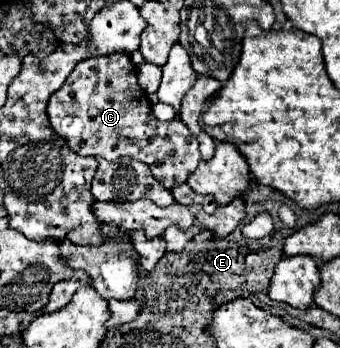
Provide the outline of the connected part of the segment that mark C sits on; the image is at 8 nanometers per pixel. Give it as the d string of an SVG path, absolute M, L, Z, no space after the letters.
M126 54L88 58L88 60L80 62L74 68L74 72L66 78L64 86L56 94L52 94L52 98L48 102L48 116L50 116L52 128L68 142L72 152L76 152L80 156L96 156L96 158L108 158L108 160L118 160L124 156L136 158L150 166L152 176L166 190L172 190L174 186L184 184L188 180L188 176L200 164L198 142L180 120L172 120L172 122L156 120L152 114L150 100L144 96L146 96L146 92L140 88L134 64Z

